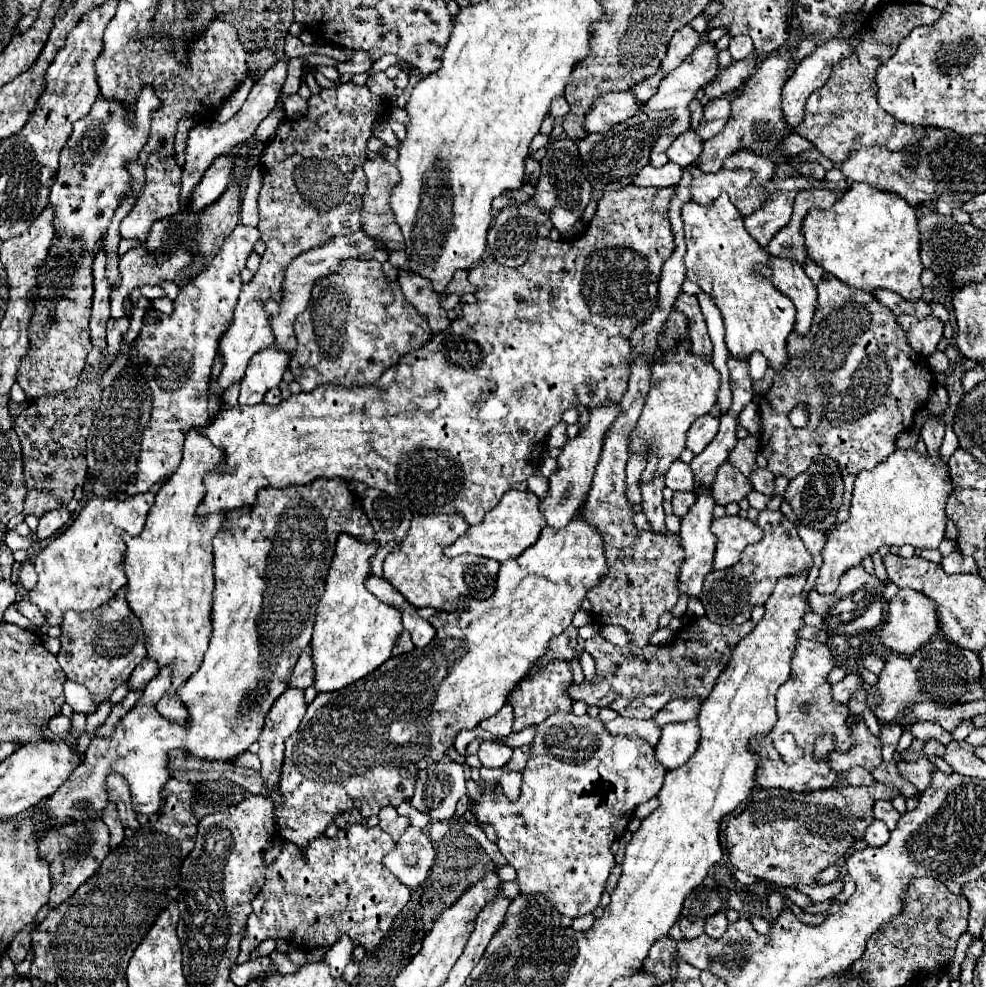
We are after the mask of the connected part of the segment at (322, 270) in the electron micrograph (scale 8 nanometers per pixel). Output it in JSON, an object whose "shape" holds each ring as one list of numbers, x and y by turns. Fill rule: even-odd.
{"shape":[[358,230,356,234,350,234,350,236,336,236,332,238,330,244,324,244,324,246,318,246,318,248,312,248,304,254,300,254,296,258,296,262,292,262,288,268,286,268,286,280,284,280,284,288,282,288,282,294,284,294,284,300,280,304,280,314,276,318,272,318,272,328,274,328,274,334,276,334,276,344,286,350,286,352,294,352,296,348,296,338,294,338,294,330,292,330,292,324,296,320,296,316,300,312,306,310,308,302,310,302,310,292,314,288,314,284,328,276,328,274,334,274,334,272,340,272,340,266,348,260,358,260,360,256,372,256,380,252,380,246,376,246,376,242,372,242,372,238,368,238,362,230]]}

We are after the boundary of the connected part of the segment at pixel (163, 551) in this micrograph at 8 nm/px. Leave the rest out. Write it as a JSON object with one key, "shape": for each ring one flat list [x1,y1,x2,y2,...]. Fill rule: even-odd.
{"shape":[[198,428,188,430,184,438,182,464,156,492,156,500,148,512,142,534,128,538,126,542,126,598,132,612,144,626,148,656,160,666,176,660,172,670,172,688,156,704,158,712,174,722,184,722,188,718,188,712,176,692,190,678,190,674,200,668,212,636,212,538,224,524,226,510,200,516,196,514,196,508,204,500,204,474,220,468,222,464,224,450,216,448]]}

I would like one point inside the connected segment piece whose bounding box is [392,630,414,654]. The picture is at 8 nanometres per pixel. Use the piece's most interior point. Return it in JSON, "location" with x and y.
{"location":[404,644]}

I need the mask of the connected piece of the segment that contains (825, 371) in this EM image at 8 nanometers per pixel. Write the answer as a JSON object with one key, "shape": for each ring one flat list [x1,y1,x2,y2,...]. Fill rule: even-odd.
{"shape":[[806,262,804,272,818,288,818,306,814,312,814,332,810,334,810,340,814,344,814,338,820,336,820,344,816,348,806,348,804,342,808,344,808,340,798,338,794,332,788,338,788,362,776,372,772,388,760,398,760,454,768,460,768,468,776,476,782,474,788,480,802,474,822,454,832,456,840,464,840,474,844,480,844,504,840,506,836,518,836,524,840,524,848,520,856,476,862,470,872,470,876,464,880,464,894,450,896,436,912,428,914,414,926,404,930,388,934,386,934,376,924,358,916,354,912,346,908,346,908,338,902,326,896,322,892,310,882,306,872,294,864,294,864,290,852,290,852,286,836,282,836,278,832,278,832,274,824,274,816,262],[800,402,810,406,810,422,806,428,794,428,788,422,788,410]]}

